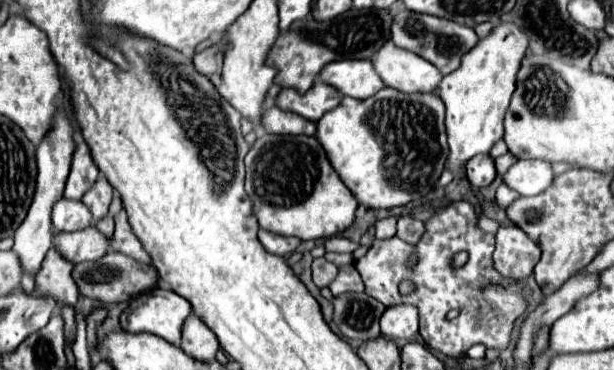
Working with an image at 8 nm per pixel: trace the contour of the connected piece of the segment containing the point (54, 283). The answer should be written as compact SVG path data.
M51 249L43 261L41 271L35 277L35 295L49 297L55 301L55 313L61 313L65 305L77 305L77 285L71 277L73 263L61 259L61 255Z

